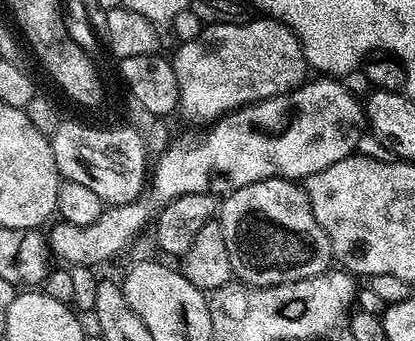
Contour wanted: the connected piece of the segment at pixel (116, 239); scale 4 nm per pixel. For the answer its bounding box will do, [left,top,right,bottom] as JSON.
[46,76,366,268]

